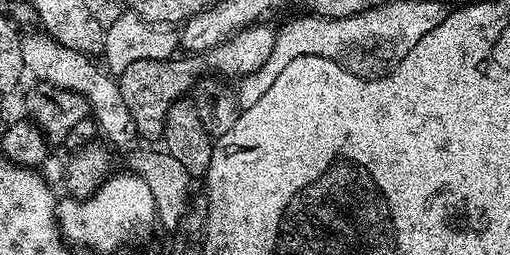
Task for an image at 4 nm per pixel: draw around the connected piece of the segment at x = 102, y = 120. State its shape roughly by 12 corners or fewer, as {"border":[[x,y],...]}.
{"border":[[37,30],[25,72],[89,104],[106,145],[132,149],[137,127],[117,80]]}

